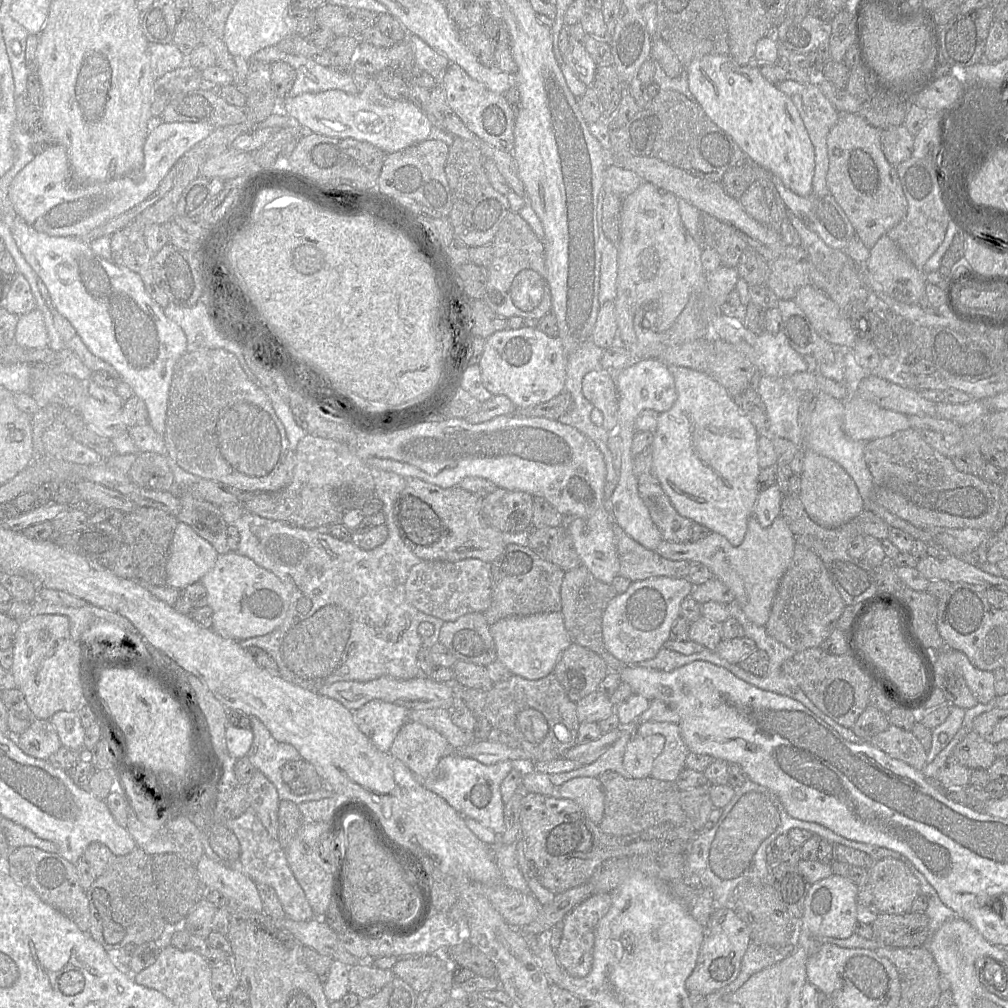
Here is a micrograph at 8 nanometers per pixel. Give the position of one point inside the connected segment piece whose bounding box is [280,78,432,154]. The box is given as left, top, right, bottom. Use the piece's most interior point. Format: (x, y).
(392, 125)

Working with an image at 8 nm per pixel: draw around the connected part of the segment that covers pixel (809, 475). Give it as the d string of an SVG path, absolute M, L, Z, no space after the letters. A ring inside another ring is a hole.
M804 438L802 440L802 445L803 445L803 450L804 450L804 469L801 474L801 490L799 493L799 498L804 506L807 514L815 523L817 523L820 526L825 527L825 528L837 528L837 527L840 527L840 526L846 524L847 522L852 521L858 514L860 514L864 510L864 502L863 502L863 499L859 493L859 490L858 490L855 482L850 477L850 475L835 461L833 461L830 458L827 458L825 456L822 456L820 454L817 454L816 452L810 450L810 449L805 449L804 448Z

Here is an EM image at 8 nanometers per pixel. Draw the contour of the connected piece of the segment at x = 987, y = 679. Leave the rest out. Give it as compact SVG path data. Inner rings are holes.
M951 651L950 660L954 662L962 673L966 684L978 703L986 704L995 699L994 674L976 668L968 657L960 651Z

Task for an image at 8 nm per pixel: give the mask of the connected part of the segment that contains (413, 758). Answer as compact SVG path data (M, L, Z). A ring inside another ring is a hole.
M407 721L397 733L389 753L405 764L418 779L425 779L450 750L447 740L437 731L418 722Z

